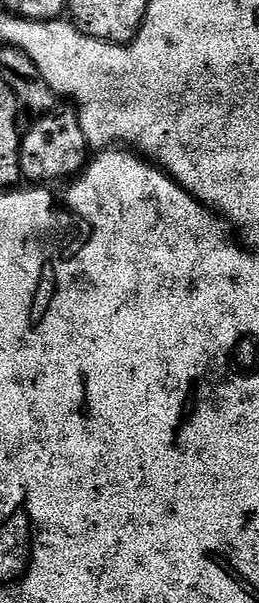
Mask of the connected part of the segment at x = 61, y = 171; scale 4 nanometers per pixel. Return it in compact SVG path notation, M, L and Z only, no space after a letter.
M56 105L38 116L31 128L24 130L19 145L19 169L24 180L35 185L51 185L54 179L70 180L78 176L89 162L87 138L79 124L74 106Z

